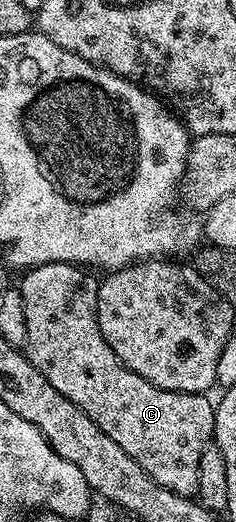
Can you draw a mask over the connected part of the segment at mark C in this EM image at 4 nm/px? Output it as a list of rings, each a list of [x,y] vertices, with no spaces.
[[[47,263],[37,267],[29,267],[18,283],[22,293],[22,305],[26,309],[26,341],[23,350],[28,360],[62,393],[62,397],[70,397],[106,437],[116,444],[122,445],[159,487],[170,489],[179,495],[195,496],[198,489],[198,461],[202,461],[202,453],[214,439],[214,421],[216,408],[207,394],[178,393],[158,389],[150,385],[138,373],[120,364],[120,358],[106,345],[106,337],[102,337],[102,329],[98,329],[96,316],[96,298],[100,288],[97,276],[89,273],[83,266],[74,263]]]

